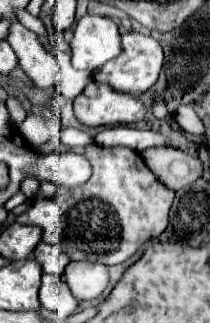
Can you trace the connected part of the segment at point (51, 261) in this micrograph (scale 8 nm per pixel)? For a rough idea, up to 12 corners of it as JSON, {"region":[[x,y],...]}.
{"region":[[37,244],[33,256],[43,272],[63,276],[69,256],[61,246]]}

